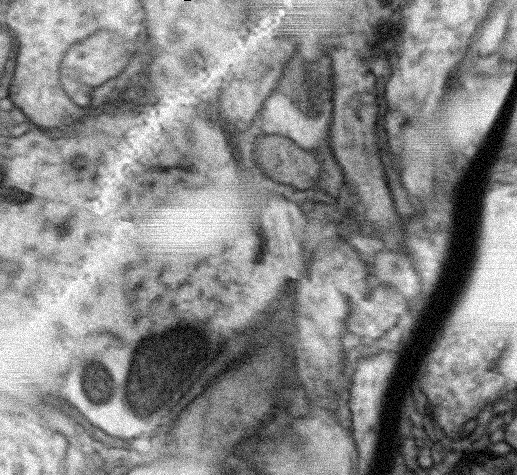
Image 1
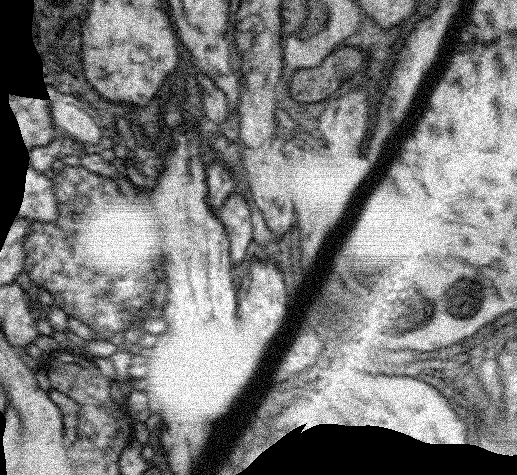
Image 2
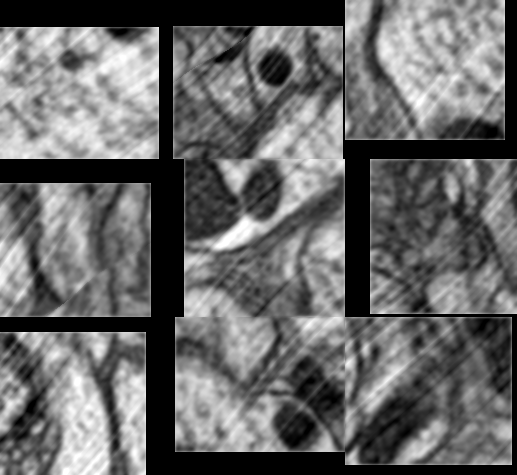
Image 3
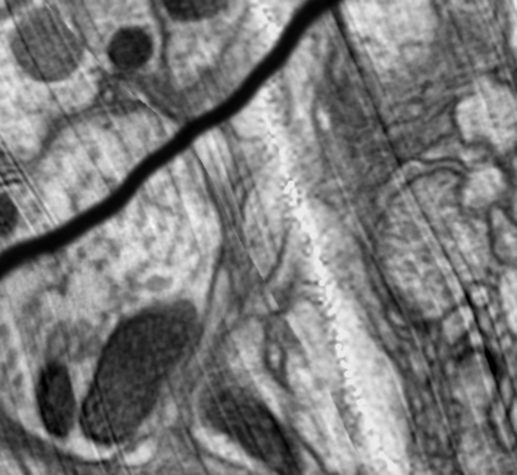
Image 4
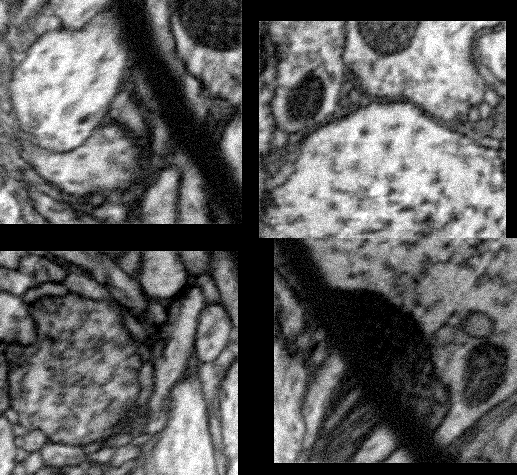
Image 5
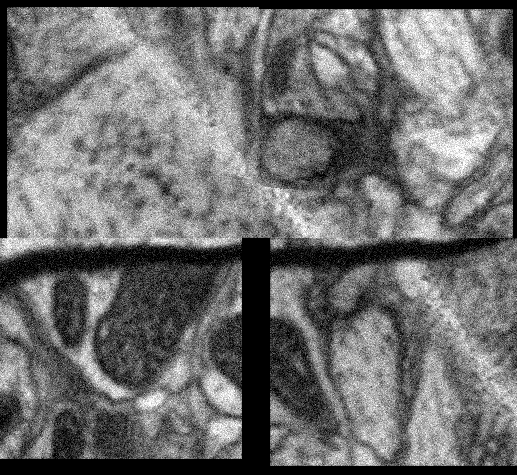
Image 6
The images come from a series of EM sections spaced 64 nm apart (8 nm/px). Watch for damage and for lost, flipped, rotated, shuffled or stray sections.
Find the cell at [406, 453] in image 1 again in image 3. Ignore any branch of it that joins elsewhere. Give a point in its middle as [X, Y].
[49, 439]

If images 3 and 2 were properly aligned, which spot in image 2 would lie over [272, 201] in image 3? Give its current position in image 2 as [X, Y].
[478, 301]

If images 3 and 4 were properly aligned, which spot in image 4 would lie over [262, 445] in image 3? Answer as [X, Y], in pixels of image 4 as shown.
[35, 229]

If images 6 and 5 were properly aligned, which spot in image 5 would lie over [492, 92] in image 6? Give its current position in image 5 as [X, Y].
[14, 122]

